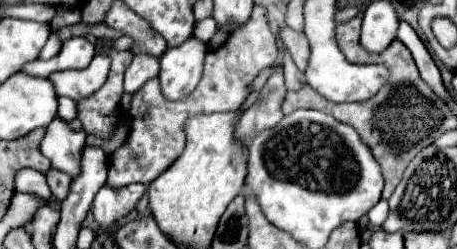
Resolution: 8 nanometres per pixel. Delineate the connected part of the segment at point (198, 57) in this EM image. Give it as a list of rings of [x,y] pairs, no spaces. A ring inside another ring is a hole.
[[[189,36],[183,44],[163,52],[163,56],[159,58],[159,80],[165,98],[179,100],[195,90],[201,80],[205,56],[207,44],[195,36]]]

